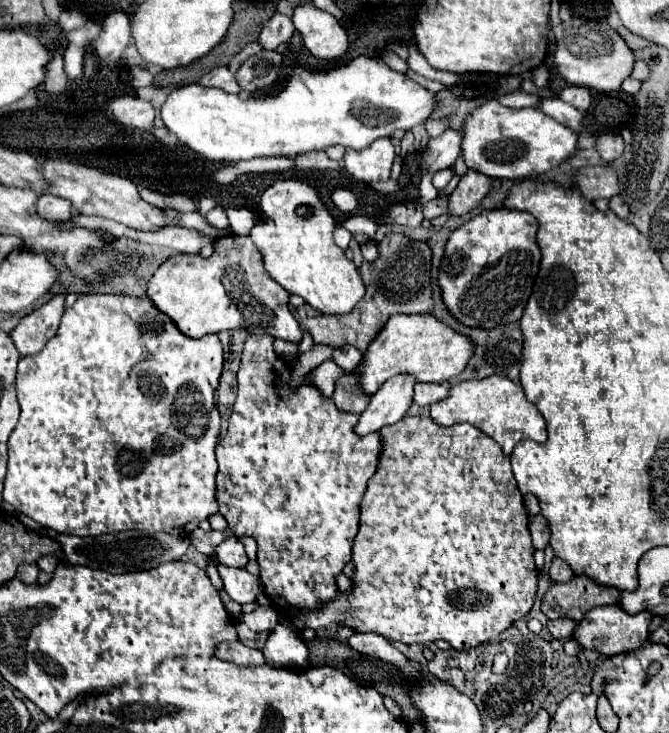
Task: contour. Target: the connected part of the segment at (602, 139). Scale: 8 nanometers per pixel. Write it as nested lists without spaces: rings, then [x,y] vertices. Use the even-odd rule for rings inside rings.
[[[614,133],[600,135],[598,141],[596,141],[596,149],[598,149],[602,161],[612,163],[624,153],[624,141],[622,141],[620,135],[614,135]]]

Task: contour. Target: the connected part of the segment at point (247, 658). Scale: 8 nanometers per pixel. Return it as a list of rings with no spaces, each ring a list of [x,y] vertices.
[[[224,641],[224,645],[216,647],[216,657],[236,665],[262,665],[266,661],[262,651],[254,647],[246,647],[240,641],[228,641],[228,643]]]

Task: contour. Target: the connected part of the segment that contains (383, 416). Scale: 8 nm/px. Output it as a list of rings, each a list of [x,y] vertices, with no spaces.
[[[396,375],[390,377],[372,397],[368,407],[360,413],[360,419],[354,427],[356,435],[368,435],[376,433],[386,425],[394,425],[400,421],[408,407],[412,405],[412,391],[414,391],[416,379],[410,375]]]

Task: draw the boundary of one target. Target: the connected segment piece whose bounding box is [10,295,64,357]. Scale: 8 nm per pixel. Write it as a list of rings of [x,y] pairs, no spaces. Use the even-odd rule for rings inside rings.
[[[56,295],[46,305],[26,315],[18,323],[18,327],[10,333],[10,337],[22,357],[34,355],[44,349],[44,345],[56,335],[62,313],[64,313],[64,295]]]

